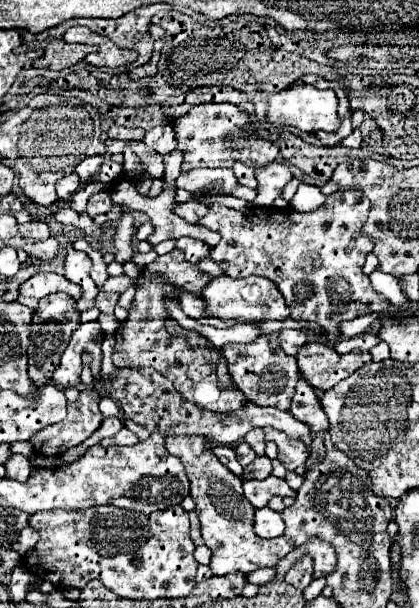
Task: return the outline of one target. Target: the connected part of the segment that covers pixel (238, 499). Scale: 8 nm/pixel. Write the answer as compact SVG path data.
M167 436L165 444L165 448L181 460L191 482L191 496L197 504L201 534L205 544L213 552L209 562L213 574L225 576L237 570L249 574L257 568L275 566L291 550L291 544L283 536L275 540L265 540L253 532L255 508L245 500L241 478L233 476L233 472L229 472L229 468L225 468L217 460L217 456L211 452L209 440L201 436Z

